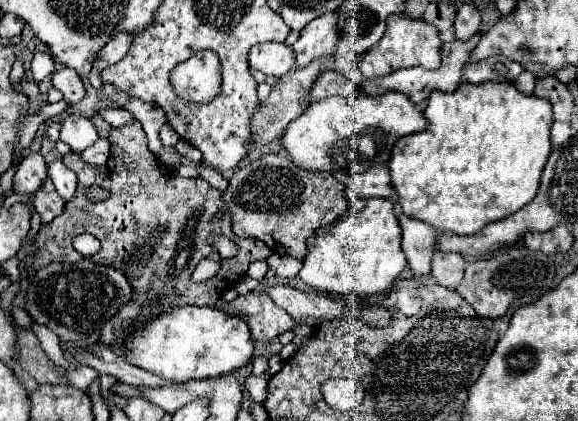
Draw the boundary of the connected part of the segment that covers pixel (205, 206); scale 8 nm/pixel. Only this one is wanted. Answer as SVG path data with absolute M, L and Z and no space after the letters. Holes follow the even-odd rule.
M135 121L123 129L111 129L111 141L113 141L113 151L111 157L107 159L105 165L101 167L93 167L81 161L81 157L77 153L69 153L63 157L63 163L77 173L79 177L79 185L75 191L75 197L65 205L65 211L55 217L49 225L43 225L35 237L35 245L39 247L39 253L35 255L35 263L33 267L39 269L45 263L51 261L79 261L79 253L73 249L71 241L81 235L81 233L91 233L101 241L101 251L97 255L91 257L93 263L99 265L107 265L113 269L121 269L129 283L133 285L133 299L119 309L119 313L109 319L109 323L103 327L101 339L99 343L105 347L111 347L113 351L121 351L123 349L123 341L127 337L127 329L145 325L153 319L157 319L159 315L163 315L165 311L177 309L177 307L185 307L185 305L205 305L205 307L215 307L217 299L221 297L223 291L231 289L237 285L239 277L243 277L247 273L247 267L253 261L265 261L271 255L271 249L259 241L259 239L243 239L239 241L239 237L235 237L235 233L231 231L231 217L227 213L227 217L215 219L215 213L221 211L221 191L209 187L203 179L183 179L179 175L171 175L171 169L161 169L157 165L157 161L153 159L151 151L147 149L147 137L141 129L141 123ZM89 187L101 187L105 191L109 191L111 195L105 201L91 201L85 193ZM211 233L223 233L225 237L229 237L231 241L235 241L235 245L239 247L239 253L235 255L235 259L221 259L221 269L219 273L203 283L193 283L191 281L191 273L197 265L197 261L215 255L215 251L209 245Z

